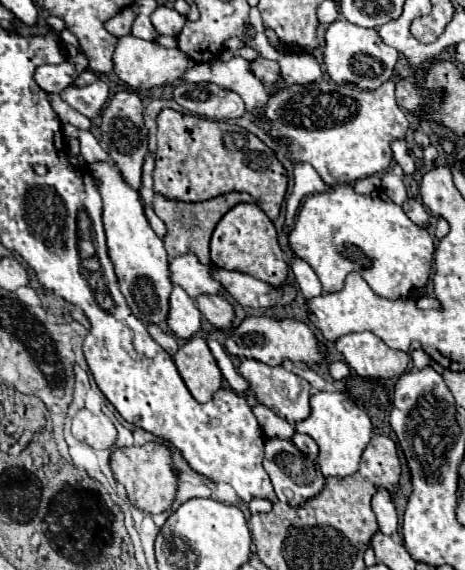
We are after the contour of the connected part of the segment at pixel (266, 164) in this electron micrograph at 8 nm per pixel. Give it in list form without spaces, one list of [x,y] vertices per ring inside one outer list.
[[[163,109],[157,115],[157,159],[153,191],[171,201],[207,201],[231,191],[249,193],[275,221],[285,197],[287,175],[275,153],[249,131],[197,115]]]

